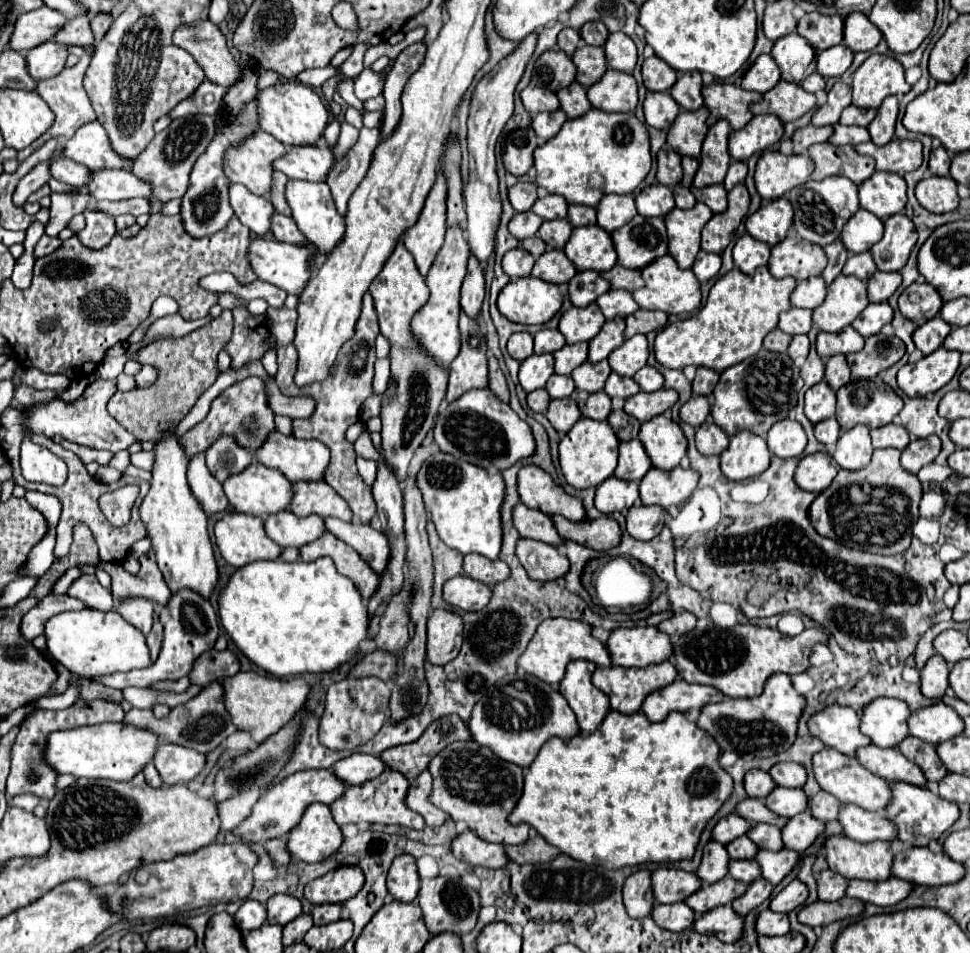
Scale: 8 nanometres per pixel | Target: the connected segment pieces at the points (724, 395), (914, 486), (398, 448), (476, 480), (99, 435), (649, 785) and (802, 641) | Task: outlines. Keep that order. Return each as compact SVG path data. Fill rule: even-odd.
M761 349L757 355L725 369L713 391L715 403L711 407L711 417L715 425L719 425L729 437L743 429L749 429L763 437L773 423L785 419L797 405L797 377L799 367L787 353L773 353L767 349Z
M875 449L871 463L859 471L839 471L809 509L815 531L845 547L895 555L911 545L911 527L919 519L921 483L899 465L899 449Z
M399 241L379 271L379 275L371 281L369 293L373 295L375 301L375 311L379 315L379 327L381 333L391 341L391 373L397 381L397 393L393 399L383 401L383 411L381 411L381 421L383 421L383 443L381 443L381 459L387 467L393 469L395 477L399 483L407 479L409 463L425 439L427 431L435 425L435 415L439 409L439 403L447 391L447 371L439 367L437 363L429 361L417 347L409 321L427 303L429 299L429 289L425 285L425 279L415 267L415 261L411 259L411 253Z
M433 453L417 473L417 487L423 493L425 509L431 513L431 521L447 547L459 553L479 553L489 559L497 559L501 551L501 503L505 483L501 473L489 473L449 453Z
M99 379L95 383L89 383L87 389L83 391L83 395L73 403L67 403L61 397L55 397L49 403L37 405L37 409L31 405L31 407L23 409L23 413L21 413L21 417L25 419L25 431L43 433L47 437L59 435L67 441L87 445L93 449L107 449L111 453L127 449L131 443L135 443L135 437L129 435L107 411L107 401L113 397L115 391L117 391L115 379Z
M609 711L607 717L603 719L603 723L599 725L599 729L595 733L589 735L575 735L571 739L561 739L561 737L551 737L545 741L545 745L541 747L539 755L535 757L535 761L525 769L525 787L523 787L523 795L517 801L515 809L509 815L509 823L517 825L521 821L529 823L539 835L543 835L547 839L547 843L551 843L553 847L557 847L561 853L571 855L577 861L583 861L587 865L601 865L607 869L619 869L623 865L641 865L647 861L655 861L655 863L673 863L673 861L681 861L681 859L691 859L699 841L699 835L705 827L705 823L717 813L717 809L725 803L725 799L731 795L731 777L719 767L717 763L717 755L719 755L719 745L715 741L711 741L711 737L701 731L695 723L687 721L681 713L671 711L663 721L659 723L651 723L643 713L633 713L633 715L623 715L617 711Z
M749 623L735 625L733 629L709 625L707 629L693 629L673 637L673 661L677 673L687 683L711 685L727 697L755 697L761 695L765 681L773 673L803 673L809 667L811 647L825 641L827 635L821 629L805 629L799 635L785 635L777 629L761 629Z

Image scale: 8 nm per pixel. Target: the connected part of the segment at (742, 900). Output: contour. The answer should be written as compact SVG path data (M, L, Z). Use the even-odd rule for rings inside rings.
M759 877L759 879L755 879L753 883L749 883L749 887L747 887L747 891L741 895L741 897L737 897L733 903L731 903L731 907L739 913L739 915L747 915L751 909L755 909L757 905L761 905L769 895L771 895L771 883L767 883L763 877Z

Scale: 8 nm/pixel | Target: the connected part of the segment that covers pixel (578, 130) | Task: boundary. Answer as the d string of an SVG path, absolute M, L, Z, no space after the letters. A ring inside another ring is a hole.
M591 109L581 117L567 119L553 139L535 149L535 169L537 185L565 197L567 203L595 207L607 193L633 193L651 169L647 125L633 113Z

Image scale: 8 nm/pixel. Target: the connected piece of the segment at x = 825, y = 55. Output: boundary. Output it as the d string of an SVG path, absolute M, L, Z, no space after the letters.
M835 45L827 51L821 51L817 57L817 73L823 77L839 77L853 63L853 53L847 45Z

